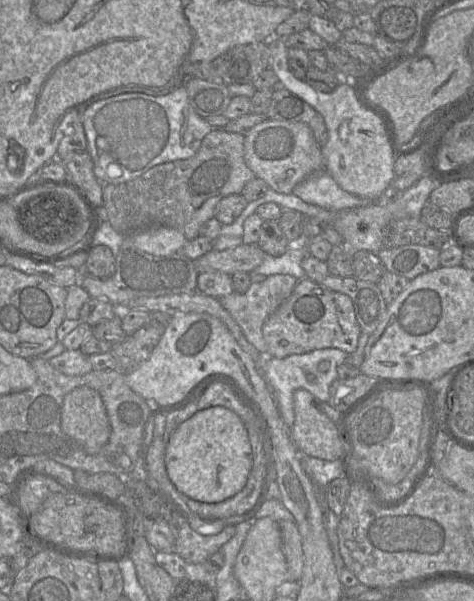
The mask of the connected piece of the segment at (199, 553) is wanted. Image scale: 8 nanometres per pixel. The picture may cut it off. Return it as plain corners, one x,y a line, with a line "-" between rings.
186,521
175,526
175,534
174,552
181,556
190,568
198,568
234,536
235,525
227,525
216,534
202,535
194,531

